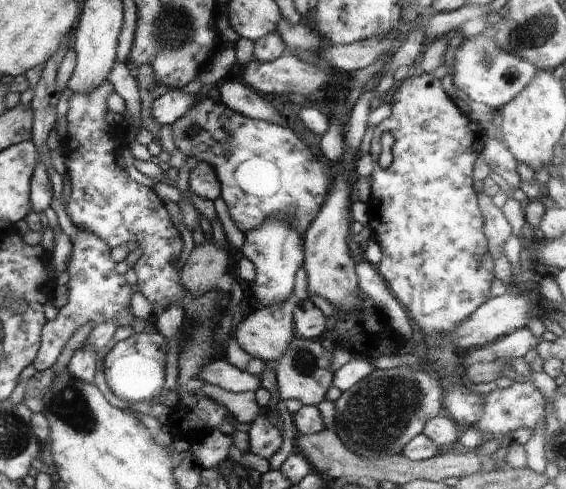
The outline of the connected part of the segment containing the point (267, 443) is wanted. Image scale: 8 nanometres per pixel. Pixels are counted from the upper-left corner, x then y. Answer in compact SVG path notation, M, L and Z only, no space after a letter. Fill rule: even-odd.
M259 413L249 429L249 452L270 460L283 443L281 429L273 421Z

